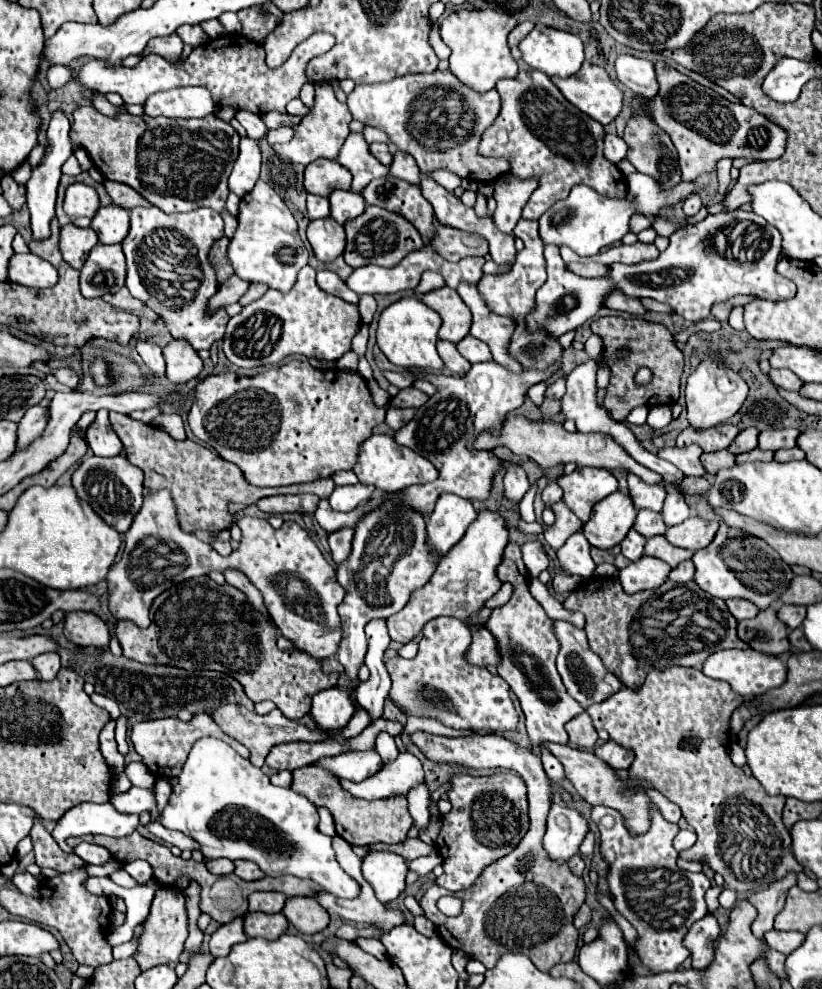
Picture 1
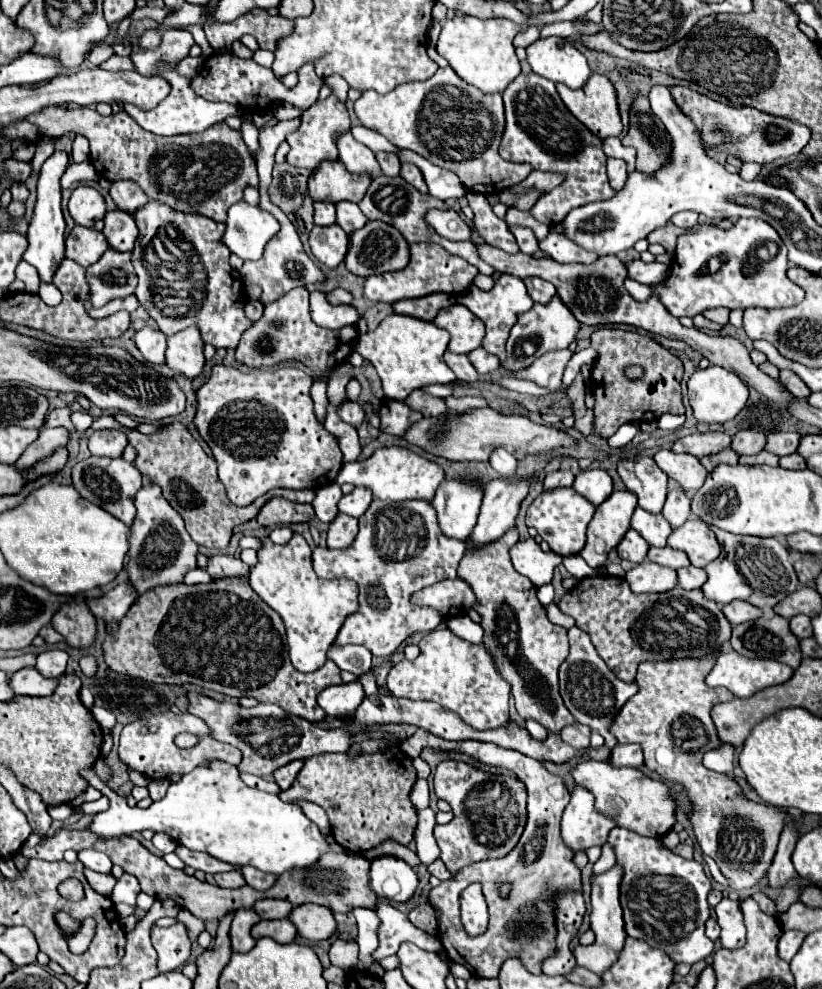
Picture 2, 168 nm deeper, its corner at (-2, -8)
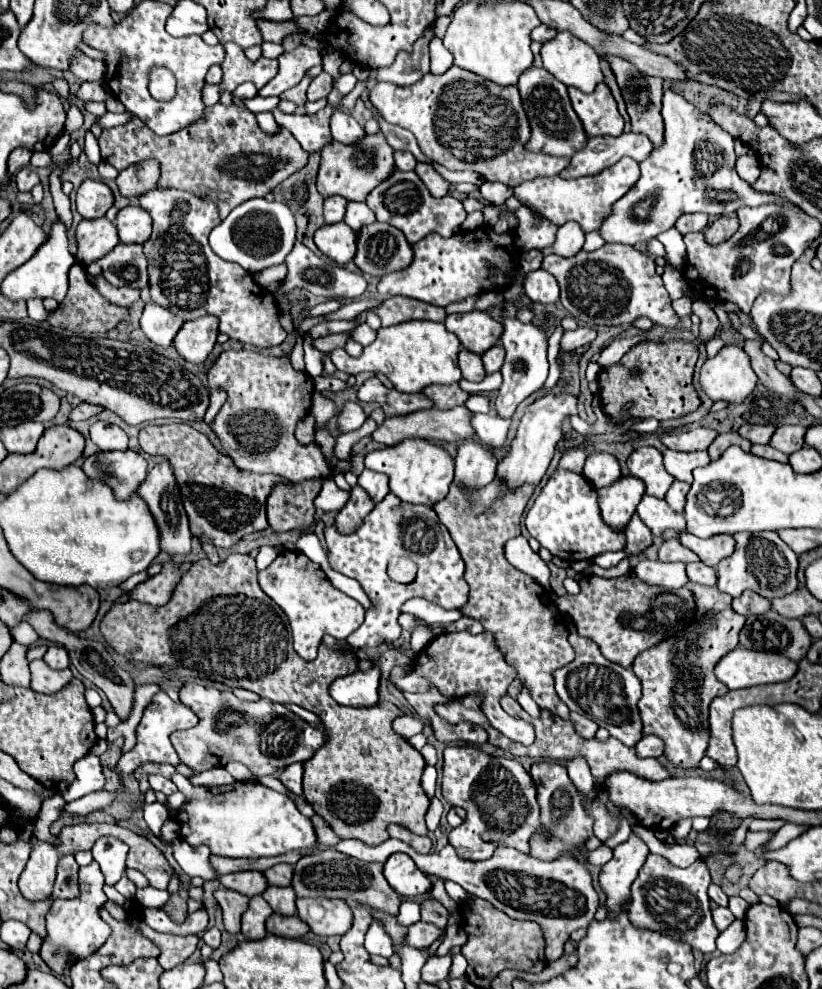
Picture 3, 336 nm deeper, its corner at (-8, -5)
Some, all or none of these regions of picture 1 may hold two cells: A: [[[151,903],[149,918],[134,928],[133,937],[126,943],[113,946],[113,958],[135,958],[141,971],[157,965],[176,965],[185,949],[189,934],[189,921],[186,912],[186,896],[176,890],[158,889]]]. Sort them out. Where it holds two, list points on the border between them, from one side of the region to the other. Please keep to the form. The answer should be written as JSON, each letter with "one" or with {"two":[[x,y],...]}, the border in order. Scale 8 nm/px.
{"A":{"two":[[146,921],[142,932],[138,936],[138,944],[132,955],[133,957]]}}

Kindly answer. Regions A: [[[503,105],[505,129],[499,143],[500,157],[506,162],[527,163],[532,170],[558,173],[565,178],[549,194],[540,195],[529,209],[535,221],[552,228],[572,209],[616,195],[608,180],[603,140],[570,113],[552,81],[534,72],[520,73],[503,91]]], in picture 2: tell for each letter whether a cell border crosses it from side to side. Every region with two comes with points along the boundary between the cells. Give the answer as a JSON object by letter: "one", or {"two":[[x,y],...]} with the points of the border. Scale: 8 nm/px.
{"A":"one"}

